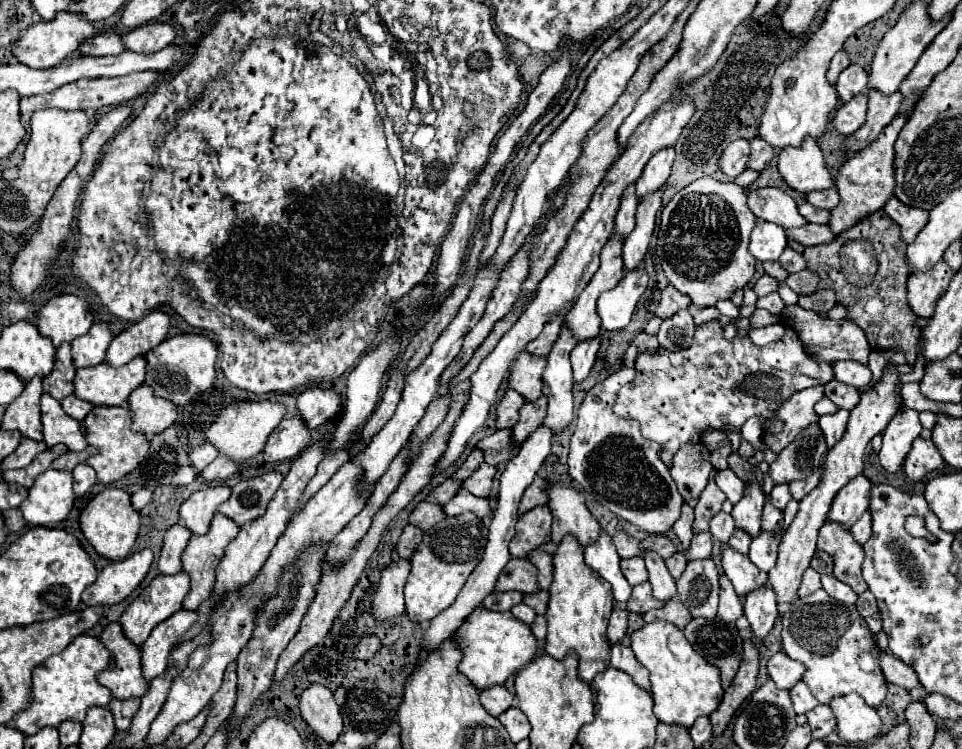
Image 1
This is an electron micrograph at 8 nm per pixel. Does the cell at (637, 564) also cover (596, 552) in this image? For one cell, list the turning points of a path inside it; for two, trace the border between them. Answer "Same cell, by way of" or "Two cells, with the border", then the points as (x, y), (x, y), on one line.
Two cells, with the border (622, 558), (620, 562), (620, 568), (623, 572), (623, 575), (625, 576), (625, 579), (627, 579), (631, 587)

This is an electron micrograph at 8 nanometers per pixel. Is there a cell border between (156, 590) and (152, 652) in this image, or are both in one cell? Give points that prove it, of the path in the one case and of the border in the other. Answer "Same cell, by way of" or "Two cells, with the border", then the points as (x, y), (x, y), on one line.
Two cells, with the border (141, 646), (147, 641), (151, 631), (159, 623), (166, 621), (171, 615), (174, 615), (182, 608)

